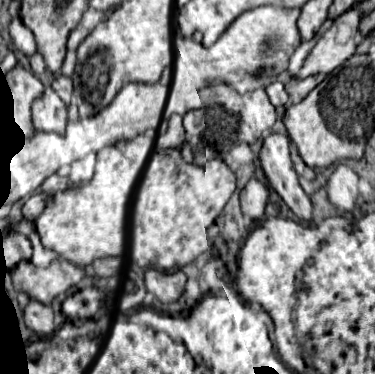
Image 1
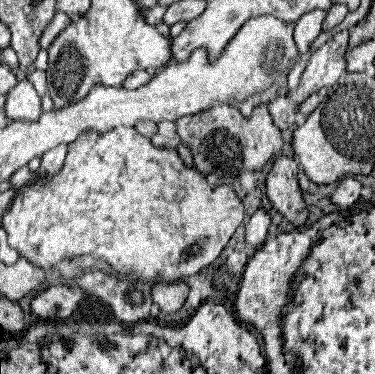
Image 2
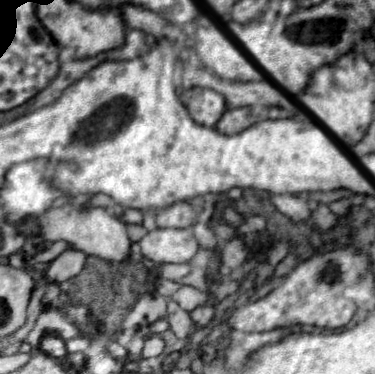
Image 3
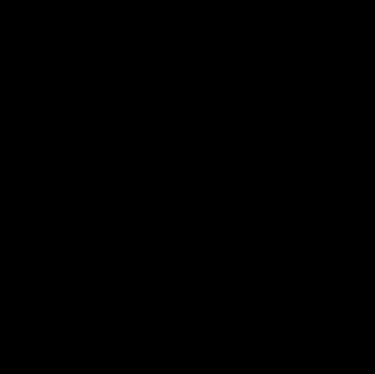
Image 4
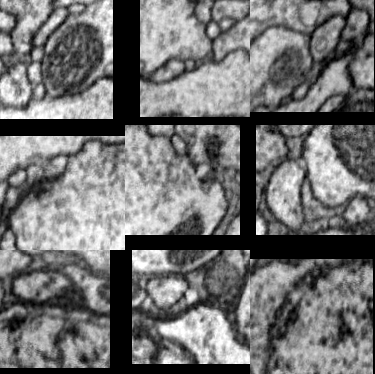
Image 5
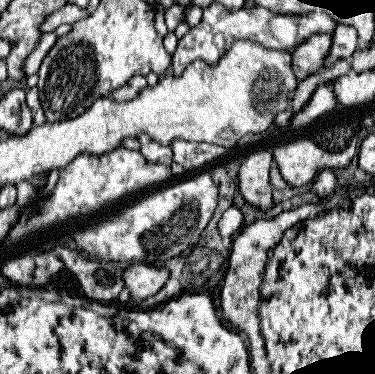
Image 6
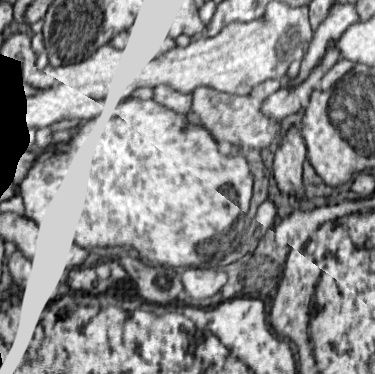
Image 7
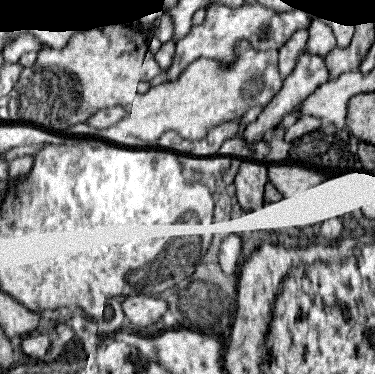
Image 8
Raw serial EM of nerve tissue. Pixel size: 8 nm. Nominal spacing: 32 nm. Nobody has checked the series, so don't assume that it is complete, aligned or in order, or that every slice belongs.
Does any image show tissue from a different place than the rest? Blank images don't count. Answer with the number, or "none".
3

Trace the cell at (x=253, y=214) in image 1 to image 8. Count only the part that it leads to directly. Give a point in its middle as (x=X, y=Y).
(x=230, y=256)

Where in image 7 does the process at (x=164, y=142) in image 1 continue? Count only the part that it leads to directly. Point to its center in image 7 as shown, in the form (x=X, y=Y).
(x=172, y=100)

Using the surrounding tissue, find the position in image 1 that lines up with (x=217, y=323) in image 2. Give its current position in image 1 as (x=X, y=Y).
(x=222, y=320)

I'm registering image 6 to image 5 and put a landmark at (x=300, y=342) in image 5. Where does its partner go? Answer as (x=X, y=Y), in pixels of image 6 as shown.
(x=290, y=300)

